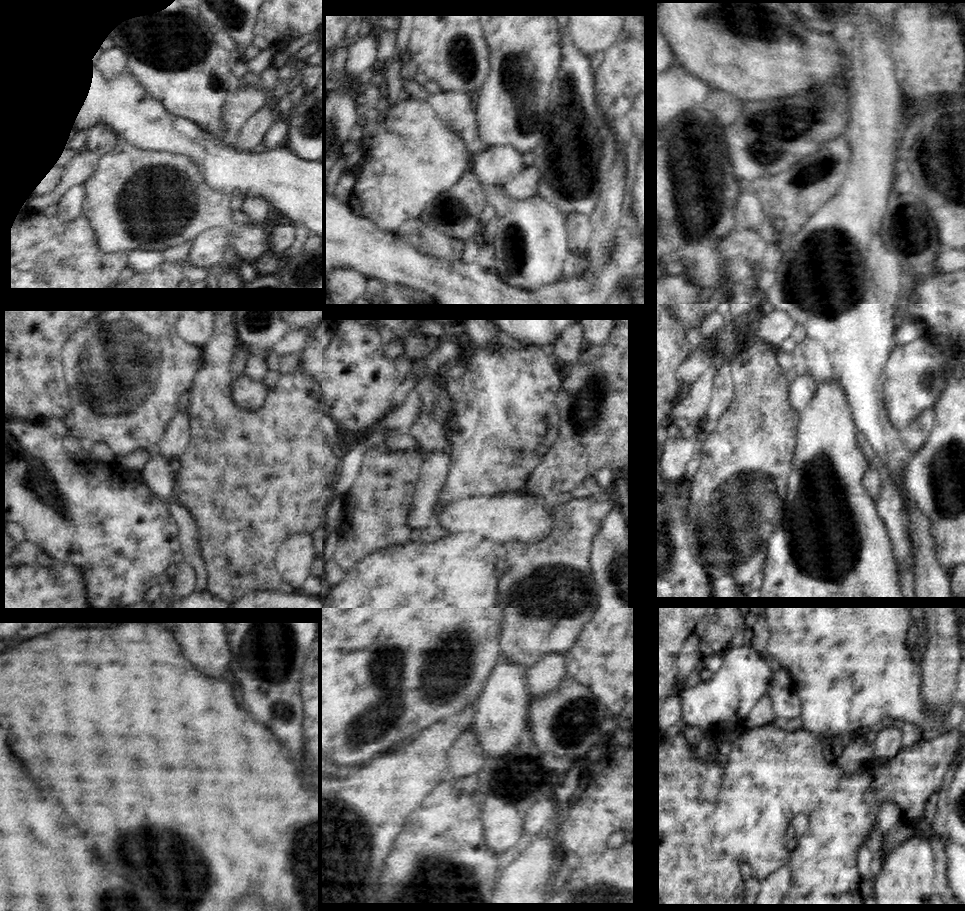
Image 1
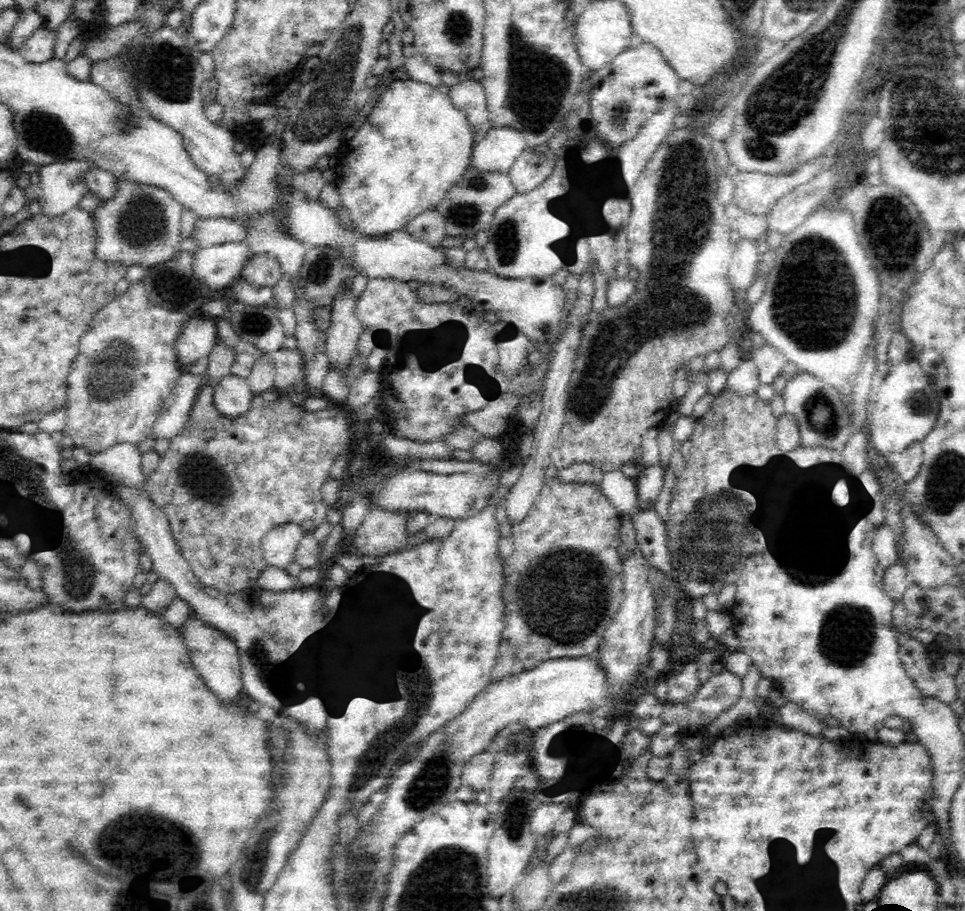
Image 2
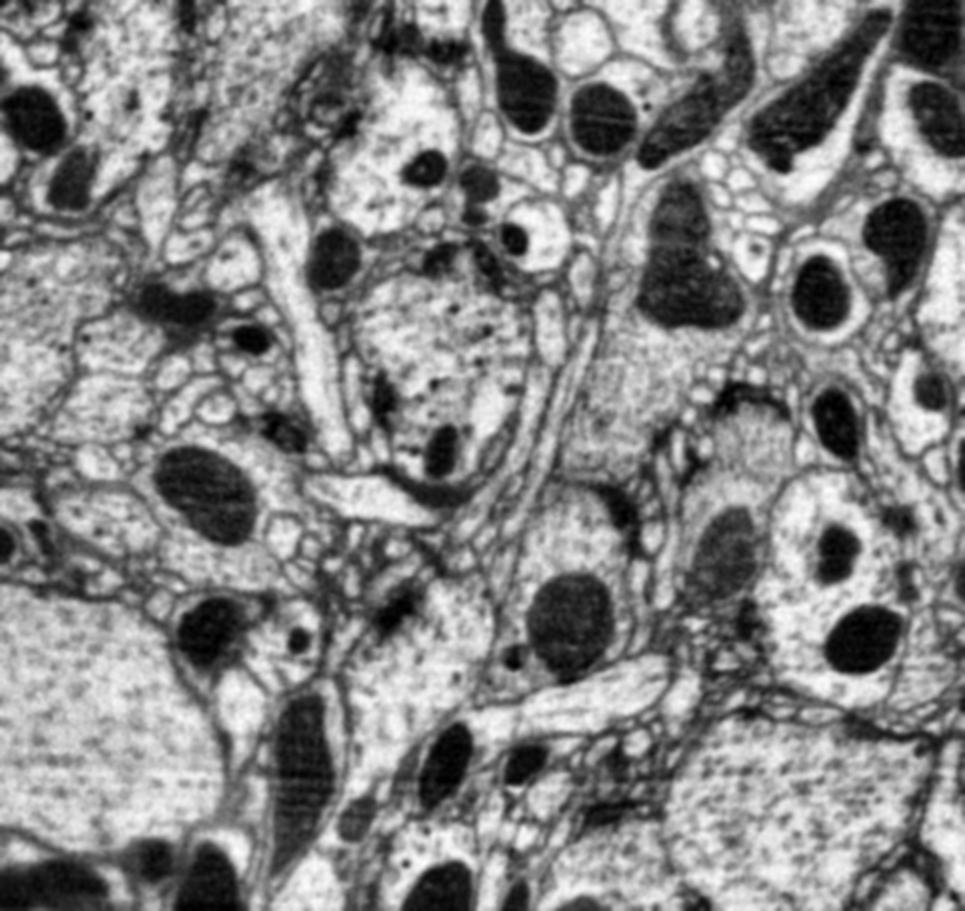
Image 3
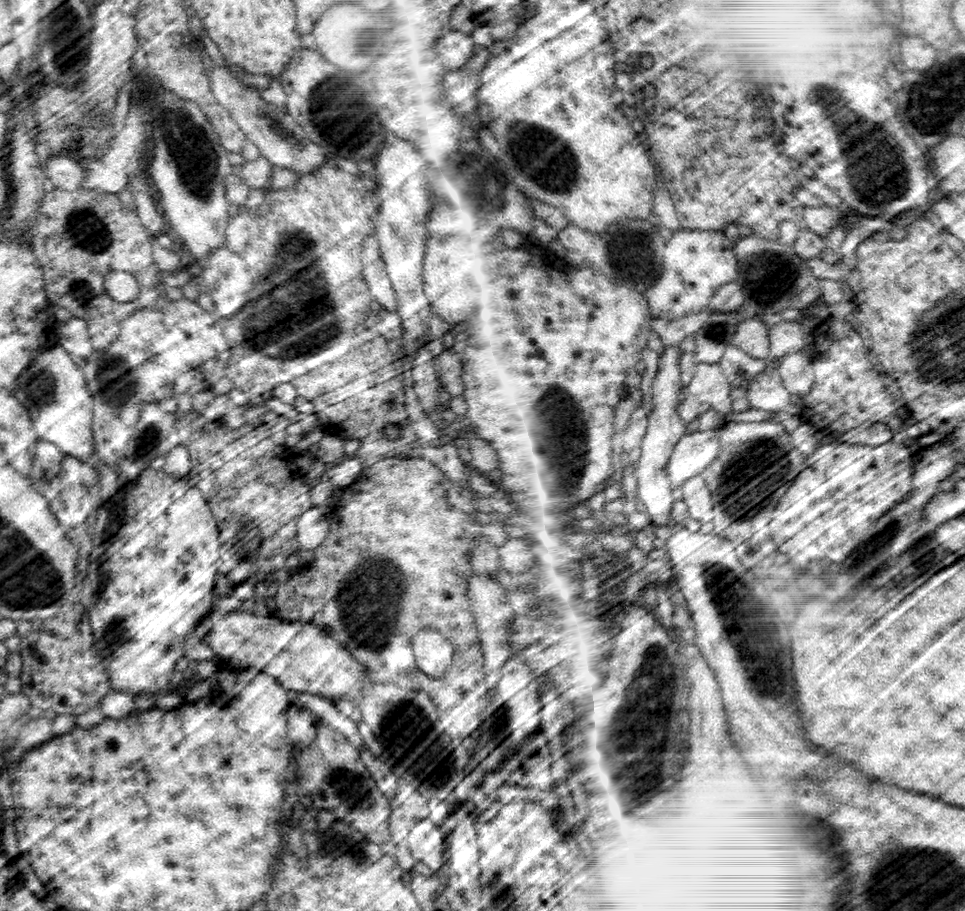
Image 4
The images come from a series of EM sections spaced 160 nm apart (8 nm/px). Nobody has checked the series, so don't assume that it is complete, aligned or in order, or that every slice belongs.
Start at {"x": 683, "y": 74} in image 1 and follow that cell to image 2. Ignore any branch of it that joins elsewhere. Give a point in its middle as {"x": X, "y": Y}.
{"x": 630, "y": 160}

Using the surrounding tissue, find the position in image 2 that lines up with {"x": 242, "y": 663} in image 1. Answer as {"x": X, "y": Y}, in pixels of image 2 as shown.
{"x": 244, "y": 647}

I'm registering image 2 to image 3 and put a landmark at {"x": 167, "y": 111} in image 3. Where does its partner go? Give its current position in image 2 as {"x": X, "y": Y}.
{"x": 162, "y": 107}

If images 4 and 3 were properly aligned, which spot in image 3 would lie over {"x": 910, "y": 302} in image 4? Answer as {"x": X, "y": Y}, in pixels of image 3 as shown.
{"x": 45, "y": 322}

